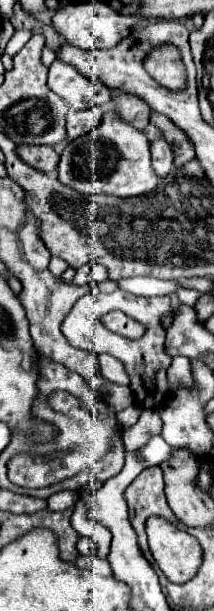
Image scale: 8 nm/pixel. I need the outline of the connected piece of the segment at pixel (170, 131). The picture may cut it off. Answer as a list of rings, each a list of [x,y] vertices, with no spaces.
[[[152,113],[152,119],[150,119],[152,125],[156,125],[164,137],[168,137],[168,143],[172,143],[172,149],[174,149],[174,163],[176,167],[188,163],[190,159],[194,159],[194,145],[192,141],[188,139],[188,135],[178,129],[168,117],[160,115],[160,113]]]

